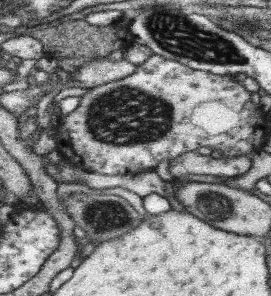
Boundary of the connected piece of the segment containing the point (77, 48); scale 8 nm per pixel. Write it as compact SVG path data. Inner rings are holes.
M122 17L118 22L109 25L94 26L85 20L62 21L56 26L40 30L27 31L29 36L39 39L43 43L45 54L56 60L59 69L68 74L76 71L85 63L107 57L112 51L122 48L125 43L132 43L134 36L129 31L133 19Z

